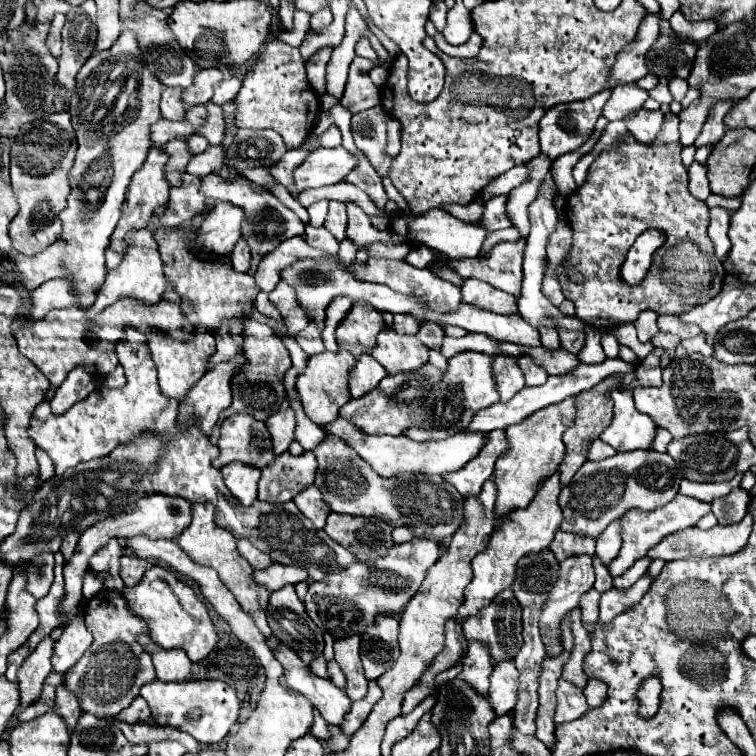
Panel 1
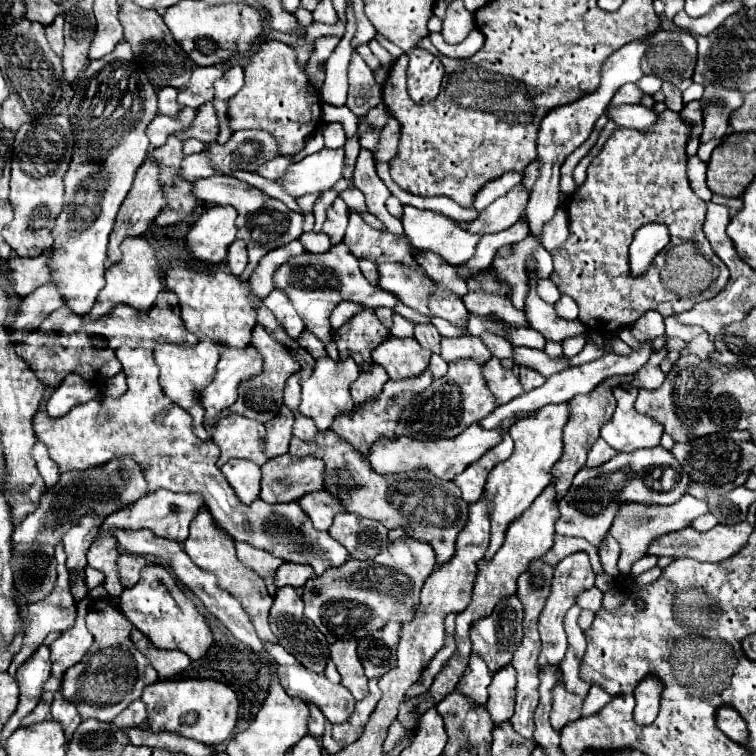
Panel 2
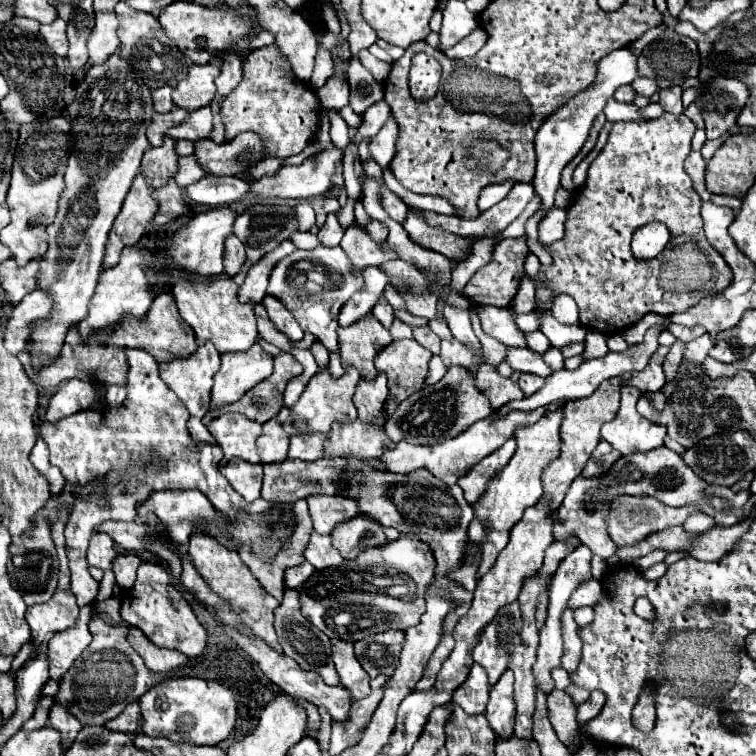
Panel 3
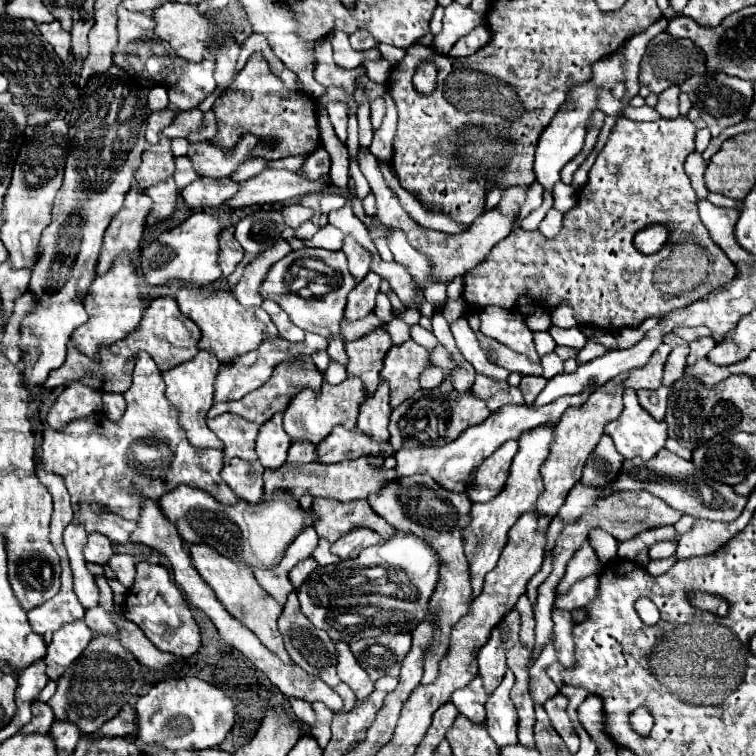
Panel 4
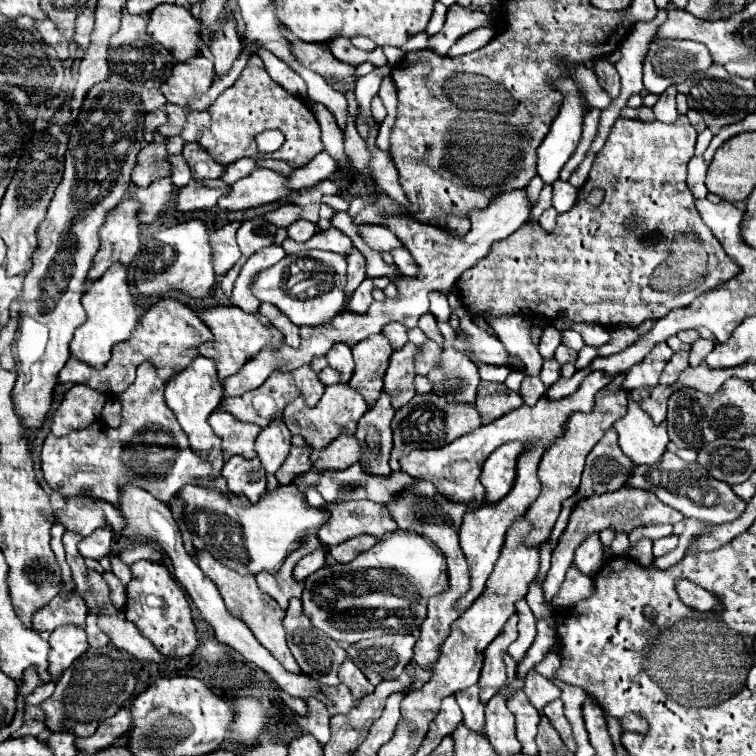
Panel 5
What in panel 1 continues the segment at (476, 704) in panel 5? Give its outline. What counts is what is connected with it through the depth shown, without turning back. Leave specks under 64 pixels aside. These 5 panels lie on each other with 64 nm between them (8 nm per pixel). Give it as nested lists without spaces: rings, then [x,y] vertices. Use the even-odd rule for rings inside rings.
[[[468,644],[468,654],[464,656],[462,668],[464,670],[458,678],[462,682],[466,682],[480,696],[488,696],[488,676],[494,670],[494,666],[488,658],[488,646],[486,644]]]

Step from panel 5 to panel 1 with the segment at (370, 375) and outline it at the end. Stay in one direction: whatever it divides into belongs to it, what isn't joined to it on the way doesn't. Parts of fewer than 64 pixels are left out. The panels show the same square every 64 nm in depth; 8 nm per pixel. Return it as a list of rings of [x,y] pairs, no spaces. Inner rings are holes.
[[[354,304],[346,320],[336,328],[336,340],[340,350],[348,350],[354,356],[362,356],[376,346],[376,336],[386,328],[382,314],[372,306]]]

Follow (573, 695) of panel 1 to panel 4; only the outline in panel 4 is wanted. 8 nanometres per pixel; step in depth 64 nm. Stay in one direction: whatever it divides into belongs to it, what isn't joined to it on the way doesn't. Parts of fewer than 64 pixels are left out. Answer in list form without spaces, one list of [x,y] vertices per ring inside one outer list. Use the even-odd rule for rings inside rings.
[[[558,694],[558,696],[554,696],[552,700],[548,700],[544,704],[544,710],[548,712],[554,730],[562,736],[566,746],[570,750],[576,750],[578,748],[578,736],[576,736],[576,732],[574,732],[574,728],[570,724],[568,714],[566,714],[566,704],[568,704],[568,700],[562,694]]]

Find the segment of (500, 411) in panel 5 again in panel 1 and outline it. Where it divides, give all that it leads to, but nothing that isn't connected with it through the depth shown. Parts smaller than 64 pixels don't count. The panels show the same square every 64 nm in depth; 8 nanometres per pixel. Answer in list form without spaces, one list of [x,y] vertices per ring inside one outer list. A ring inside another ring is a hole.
[[[494,356],[492,372],[494,372],[494,380],[496,380],[496,390],[498,390],[502,402],[508,402],[516,392],[520,392],[524,388],[524,376],[514,358]]]

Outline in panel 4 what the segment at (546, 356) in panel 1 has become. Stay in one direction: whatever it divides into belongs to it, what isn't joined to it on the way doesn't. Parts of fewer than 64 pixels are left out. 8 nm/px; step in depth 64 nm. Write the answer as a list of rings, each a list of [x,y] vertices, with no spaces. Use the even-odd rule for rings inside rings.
[[[476,332],[476,338],[478,338],[480,348],[486,354],[486,358],[492,358],[498,366],[504,366],[510,372],[520,372],[520,374],[534,374],[534,376],[542,374],[542,366],[532,364],[524,354],[518,354],[518,352],[510,350],[508,346],[496,342],[494,338],[484,336],[482,332]]]

